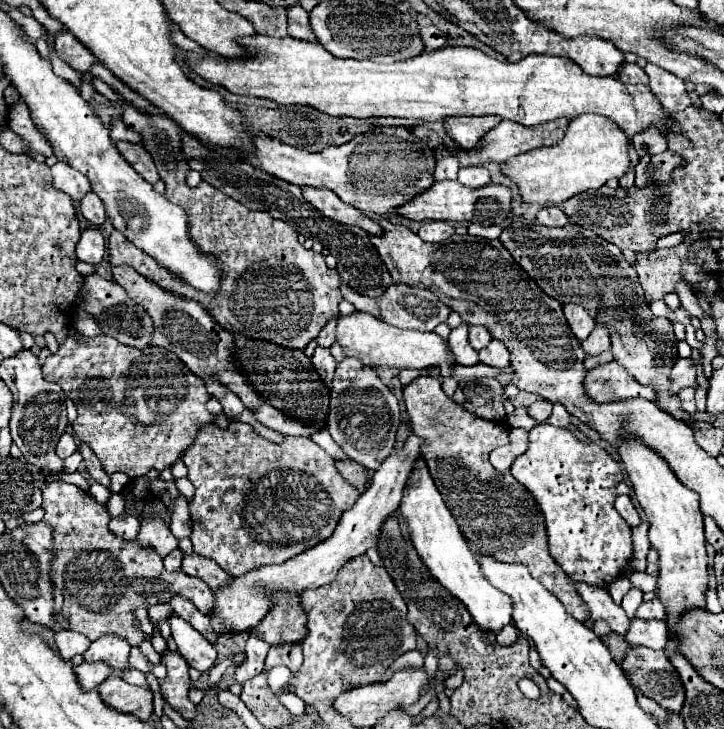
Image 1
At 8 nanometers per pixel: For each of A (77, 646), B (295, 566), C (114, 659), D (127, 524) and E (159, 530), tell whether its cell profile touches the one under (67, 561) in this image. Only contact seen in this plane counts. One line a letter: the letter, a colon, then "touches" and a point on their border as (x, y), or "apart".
A: touches (80, 633)
B: touches (214, 604)
C: touches (115, 636)
D: touches (116, 535)
E: touches (149, 548)

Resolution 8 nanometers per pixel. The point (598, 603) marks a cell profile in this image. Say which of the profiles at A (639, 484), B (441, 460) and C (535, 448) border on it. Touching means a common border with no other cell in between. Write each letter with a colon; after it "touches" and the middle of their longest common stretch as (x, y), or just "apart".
A: apart
B: touches (583, 599)
C: touches (590, 584)

